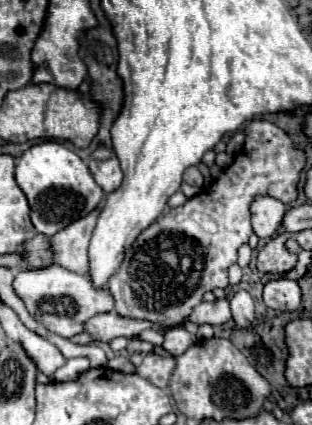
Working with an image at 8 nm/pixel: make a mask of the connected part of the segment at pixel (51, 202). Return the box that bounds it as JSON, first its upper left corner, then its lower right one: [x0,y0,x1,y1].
[16,142,102,238]

